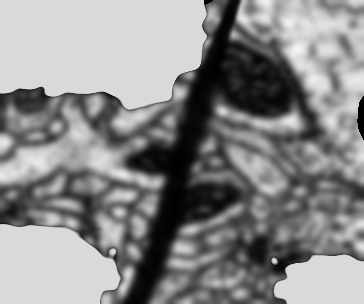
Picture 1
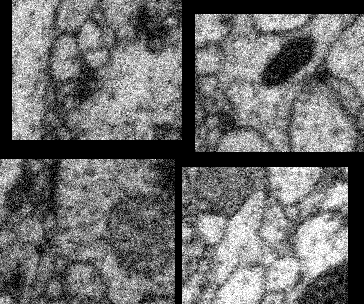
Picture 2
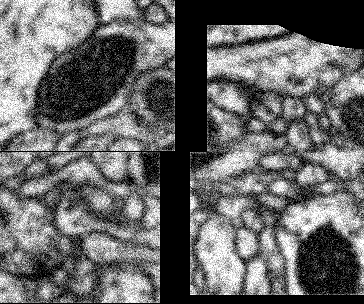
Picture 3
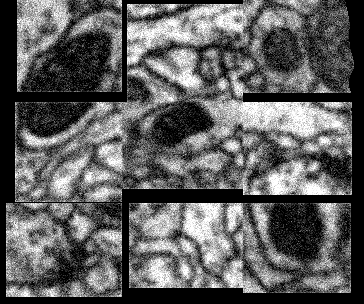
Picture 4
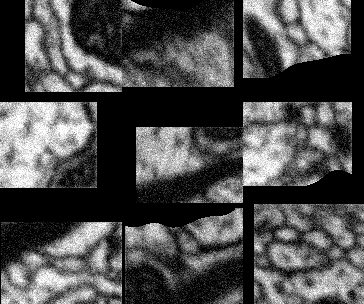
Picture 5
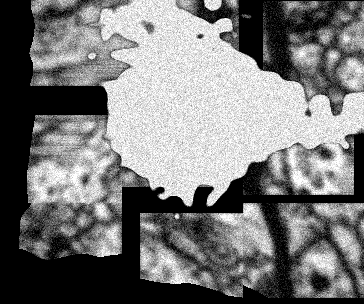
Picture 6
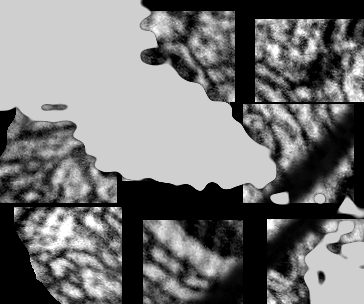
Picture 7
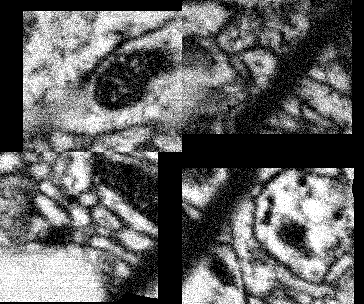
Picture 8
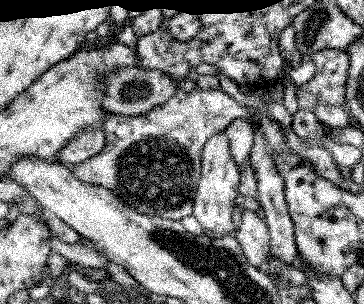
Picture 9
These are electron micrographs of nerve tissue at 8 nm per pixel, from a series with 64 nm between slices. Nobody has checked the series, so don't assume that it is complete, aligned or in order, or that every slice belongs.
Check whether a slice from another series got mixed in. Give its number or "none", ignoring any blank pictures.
2

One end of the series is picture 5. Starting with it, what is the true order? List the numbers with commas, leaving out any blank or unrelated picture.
5, 3, 4, 1, 8, 7, 6, 9

